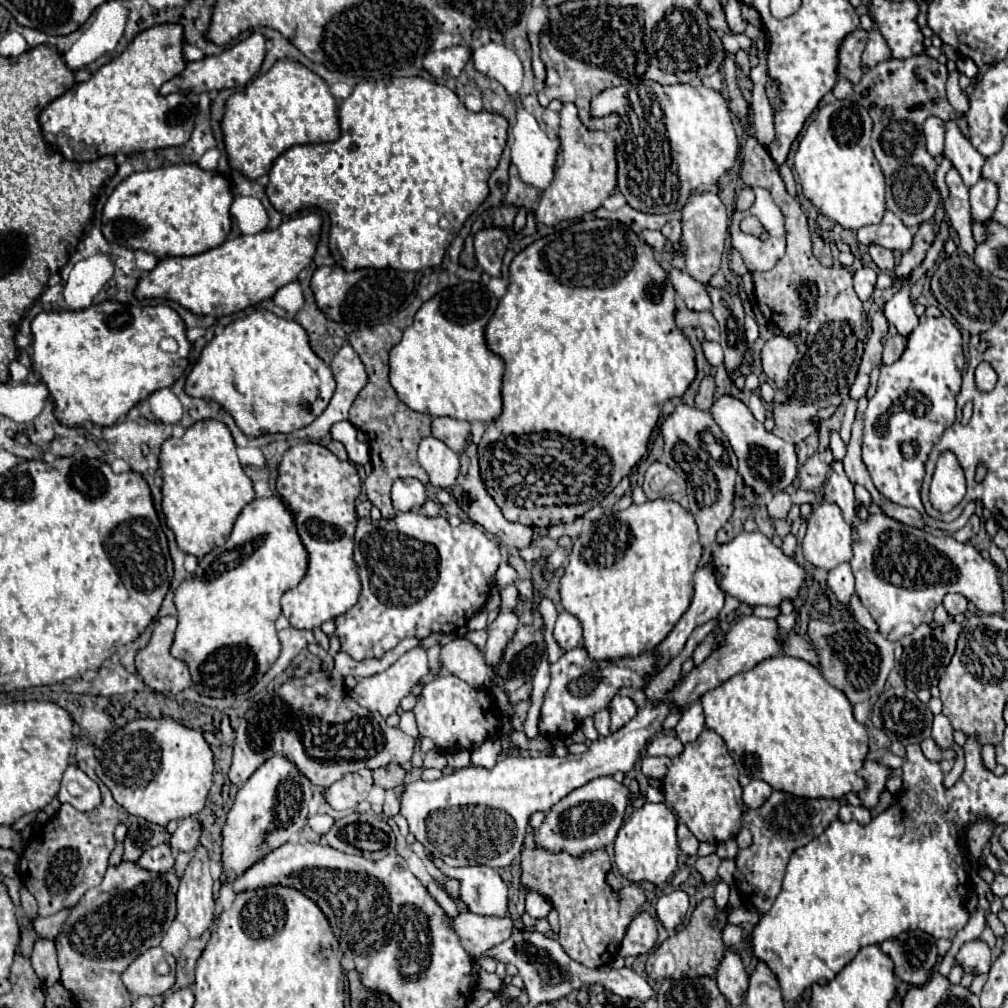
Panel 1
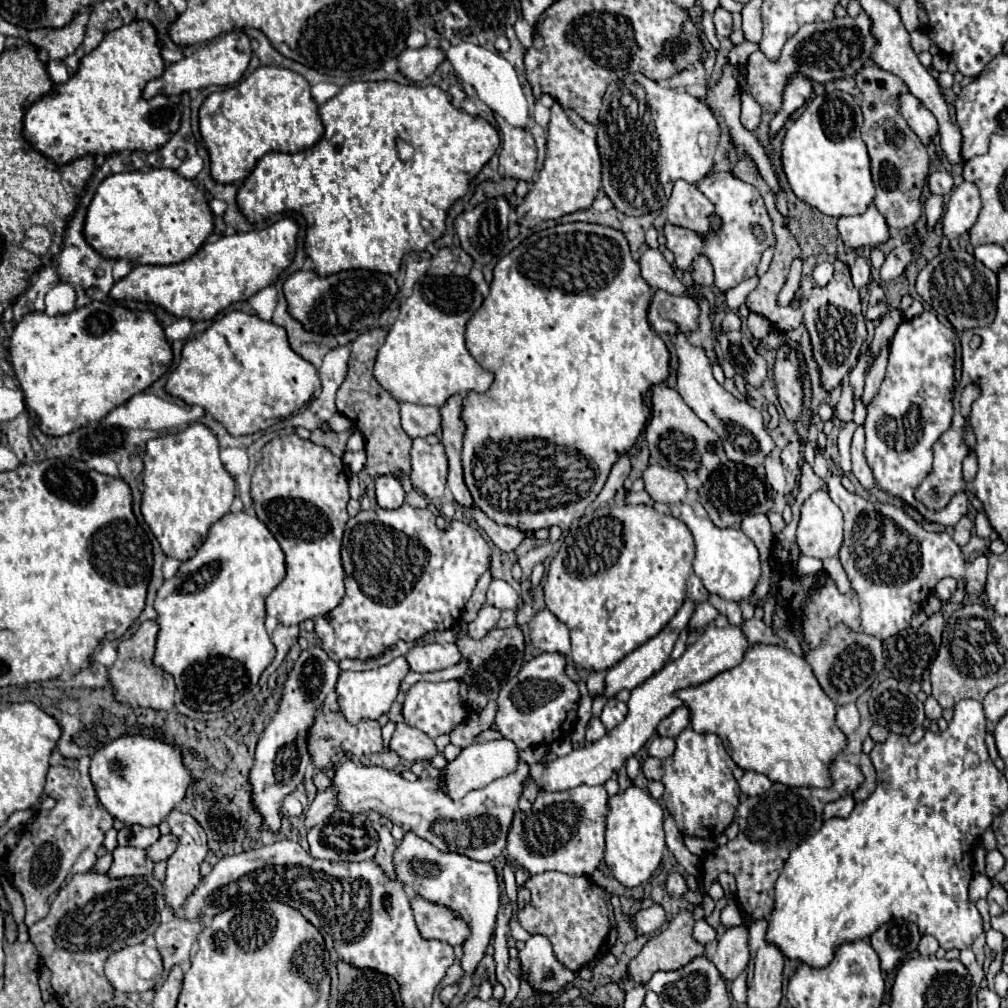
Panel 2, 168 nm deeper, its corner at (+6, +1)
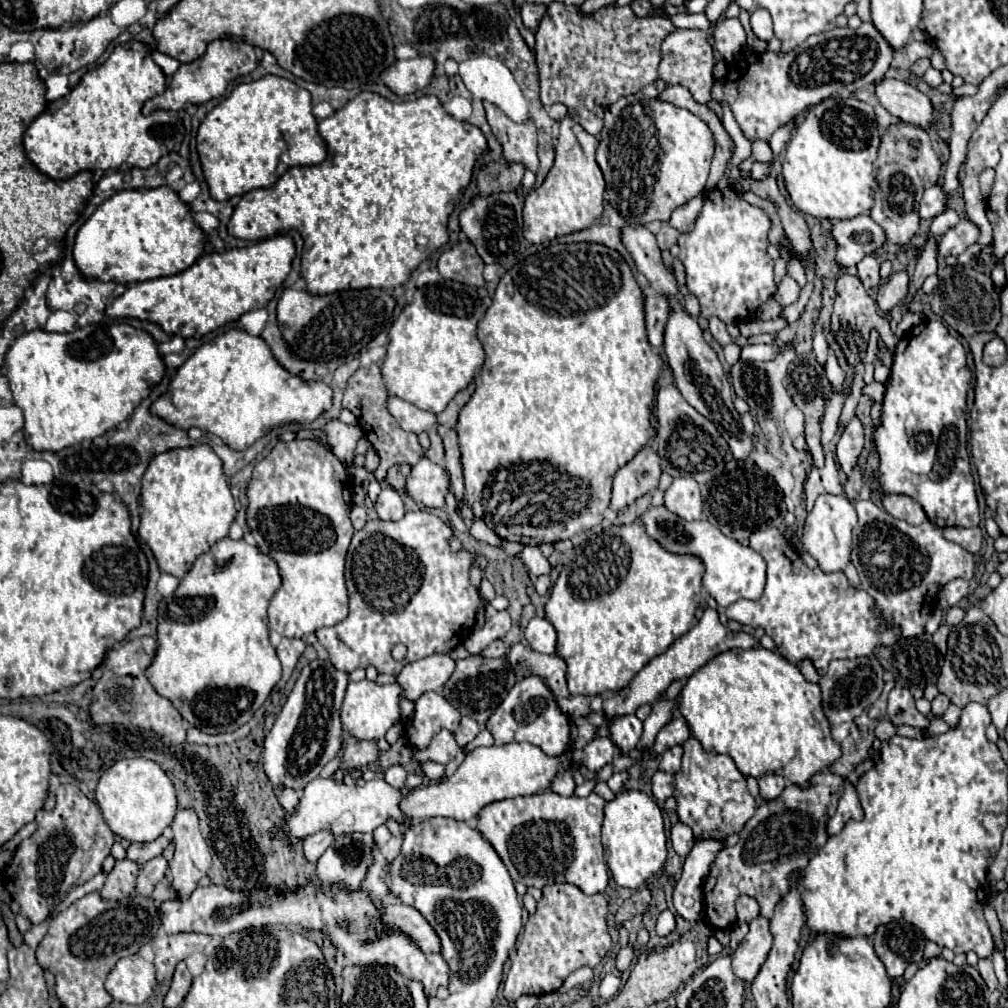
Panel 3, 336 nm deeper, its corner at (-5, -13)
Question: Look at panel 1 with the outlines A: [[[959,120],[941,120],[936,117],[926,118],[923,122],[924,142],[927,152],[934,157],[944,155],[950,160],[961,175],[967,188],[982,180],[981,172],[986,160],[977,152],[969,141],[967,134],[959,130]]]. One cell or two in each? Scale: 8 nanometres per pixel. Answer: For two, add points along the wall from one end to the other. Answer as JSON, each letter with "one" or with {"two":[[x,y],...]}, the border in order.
{"A":{"two":[[944,121],[942,123],[944,126],[943,153]]}}

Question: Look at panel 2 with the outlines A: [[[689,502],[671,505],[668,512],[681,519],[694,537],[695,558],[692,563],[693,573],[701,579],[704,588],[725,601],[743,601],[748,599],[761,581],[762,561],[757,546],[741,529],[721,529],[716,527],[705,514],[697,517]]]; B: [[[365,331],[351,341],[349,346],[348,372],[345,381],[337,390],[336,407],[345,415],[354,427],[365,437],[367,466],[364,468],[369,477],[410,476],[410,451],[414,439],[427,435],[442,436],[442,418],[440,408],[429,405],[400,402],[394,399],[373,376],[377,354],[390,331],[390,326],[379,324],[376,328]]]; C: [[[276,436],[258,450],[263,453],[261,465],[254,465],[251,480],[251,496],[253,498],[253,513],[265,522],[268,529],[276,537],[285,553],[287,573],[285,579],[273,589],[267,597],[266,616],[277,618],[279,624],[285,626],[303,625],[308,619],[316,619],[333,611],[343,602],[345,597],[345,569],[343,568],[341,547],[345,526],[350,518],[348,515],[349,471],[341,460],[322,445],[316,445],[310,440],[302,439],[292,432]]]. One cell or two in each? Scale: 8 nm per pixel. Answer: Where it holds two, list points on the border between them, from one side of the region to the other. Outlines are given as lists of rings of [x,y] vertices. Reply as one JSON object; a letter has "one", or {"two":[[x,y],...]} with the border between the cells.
{"A":"one","B":{"two":[[402,402],[399,409],[400,425],[413,439]]},"C":"one"}

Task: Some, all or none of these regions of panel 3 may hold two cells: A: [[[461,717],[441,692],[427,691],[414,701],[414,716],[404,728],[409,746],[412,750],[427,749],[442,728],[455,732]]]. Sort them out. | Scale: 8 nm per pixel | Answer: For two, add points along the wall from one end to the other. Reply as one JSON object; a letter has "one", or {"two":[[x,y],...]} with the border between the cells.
{"A":"one"}

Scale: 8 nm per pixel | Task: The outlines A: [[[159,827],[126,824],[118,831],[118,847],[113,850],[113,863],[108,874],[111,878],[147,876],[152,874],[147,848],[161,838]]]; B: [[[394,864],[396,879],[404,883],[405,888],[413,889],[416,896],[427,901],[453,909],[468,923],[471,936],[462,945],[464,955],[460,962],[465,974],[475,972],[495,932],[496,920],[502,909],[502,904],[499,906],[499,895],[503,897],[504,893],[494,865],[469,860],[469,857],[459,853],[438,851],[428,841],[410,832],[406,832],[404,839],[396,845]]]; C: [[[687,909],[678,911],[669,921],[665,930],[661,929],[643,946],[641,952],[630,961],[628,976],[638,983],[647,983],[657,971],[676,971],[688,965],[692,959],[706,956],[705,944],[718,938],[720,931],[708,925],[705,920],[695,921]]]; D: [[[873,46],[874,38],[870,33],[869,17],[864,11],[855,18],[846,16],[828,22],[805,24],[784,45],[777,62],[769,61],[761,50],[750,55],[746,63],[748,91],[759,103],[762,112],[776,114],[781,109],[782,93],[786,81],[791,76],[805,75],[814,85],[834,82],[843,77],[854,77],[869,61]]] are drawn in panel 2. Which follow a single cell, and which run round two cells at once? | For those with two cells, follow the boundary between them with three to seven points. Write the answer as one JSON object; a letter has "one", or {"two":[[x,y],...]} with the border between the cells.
{"A":{"two":[[118,846],[136,846],[145,850]]},"B":"one","C":{"two":[[695,921],[692,935],[704,944]]},"D":"one"}

